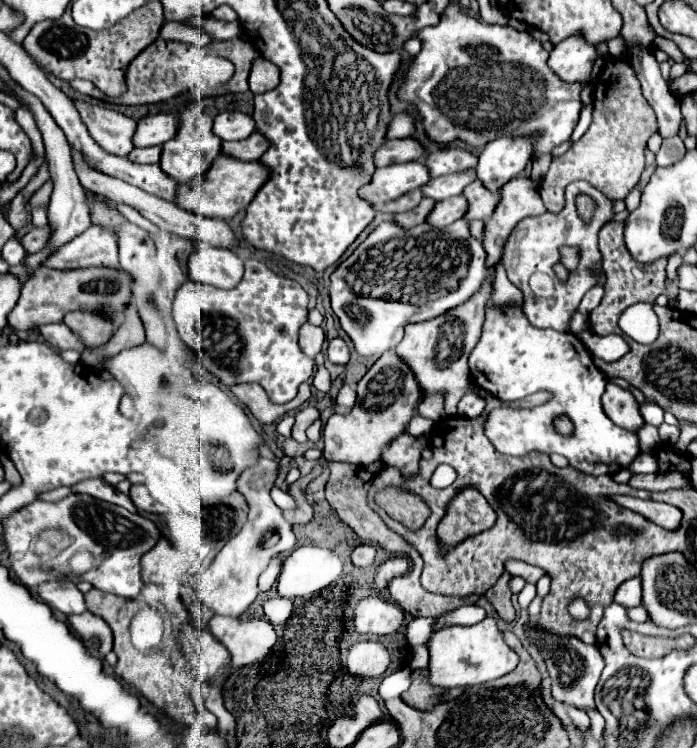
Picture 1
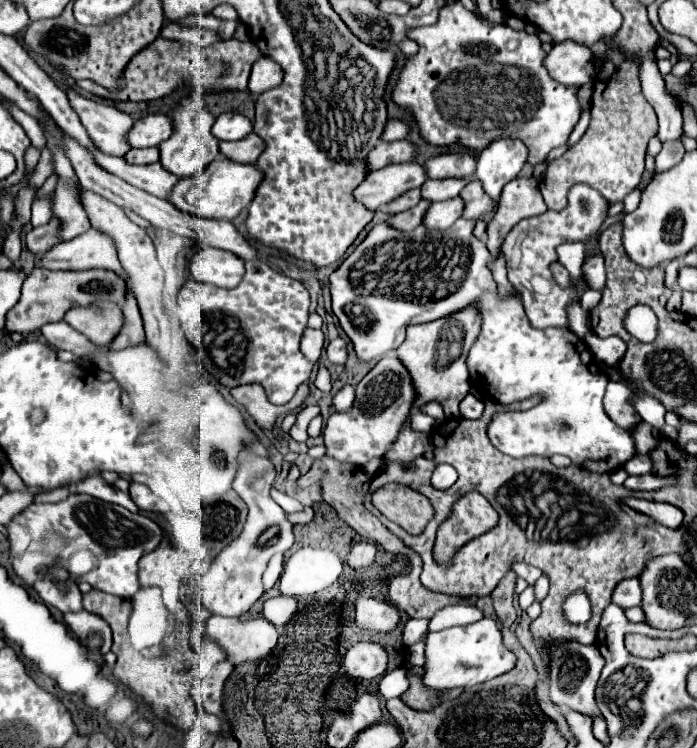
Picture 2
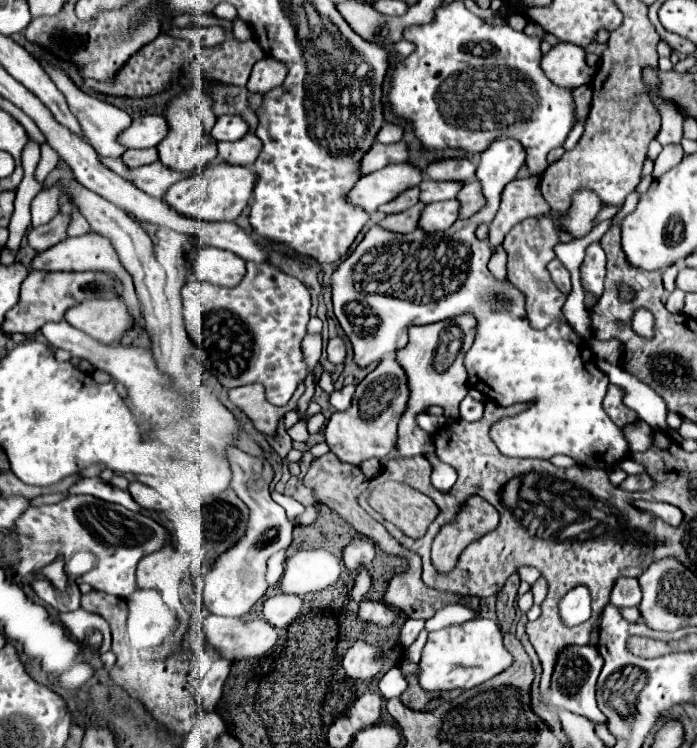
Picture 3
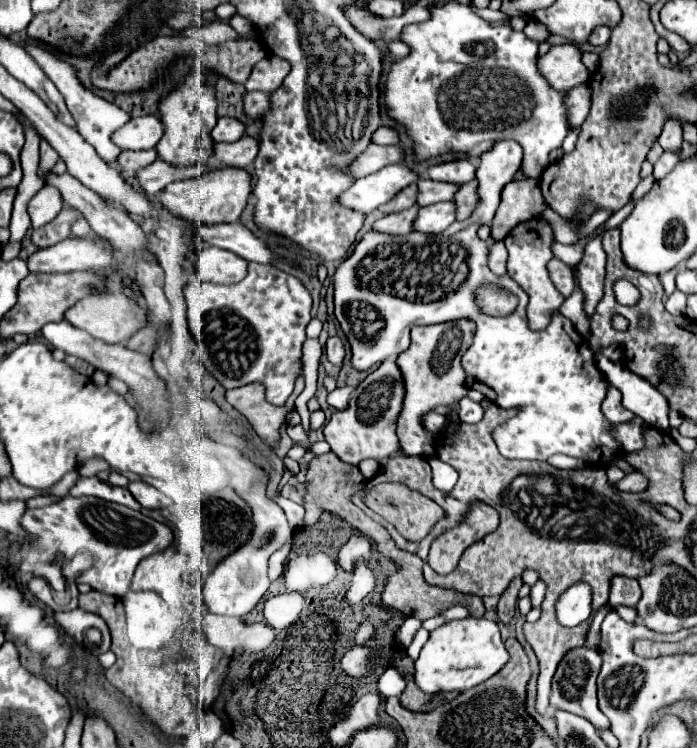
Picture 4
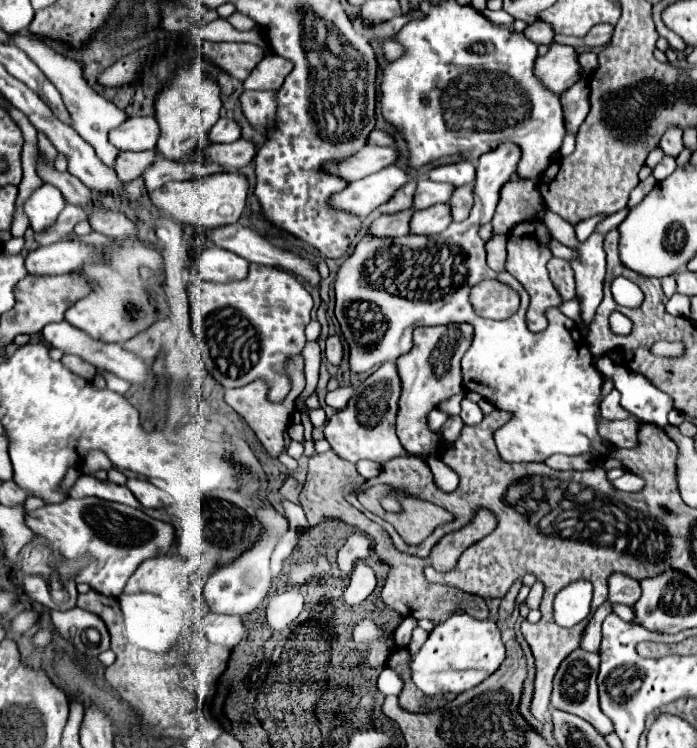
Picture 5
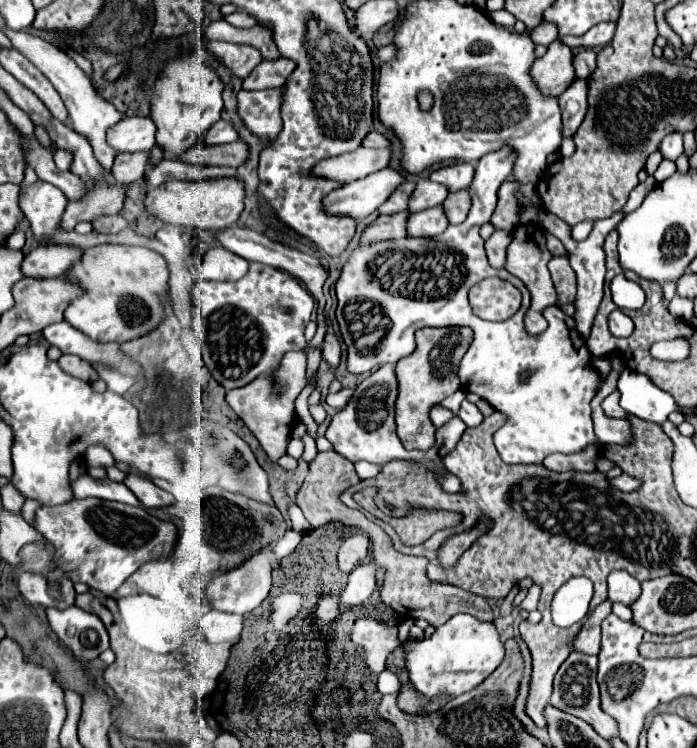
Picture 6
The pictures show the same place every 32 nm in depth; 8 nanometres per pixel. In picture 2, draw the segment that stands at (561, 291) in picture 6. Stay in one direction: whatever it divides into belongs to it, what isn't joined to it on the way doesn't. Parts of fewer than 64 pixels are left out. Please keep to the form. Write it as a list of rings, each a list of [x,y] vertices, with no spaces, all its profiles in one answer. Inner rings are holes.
[[[560,262],[552,264],[552,276],[554,276],[554,280],[556,280],[556,284],[560,288],[568,288],[570,286],[570,274],[568,274],[568,270]]]

